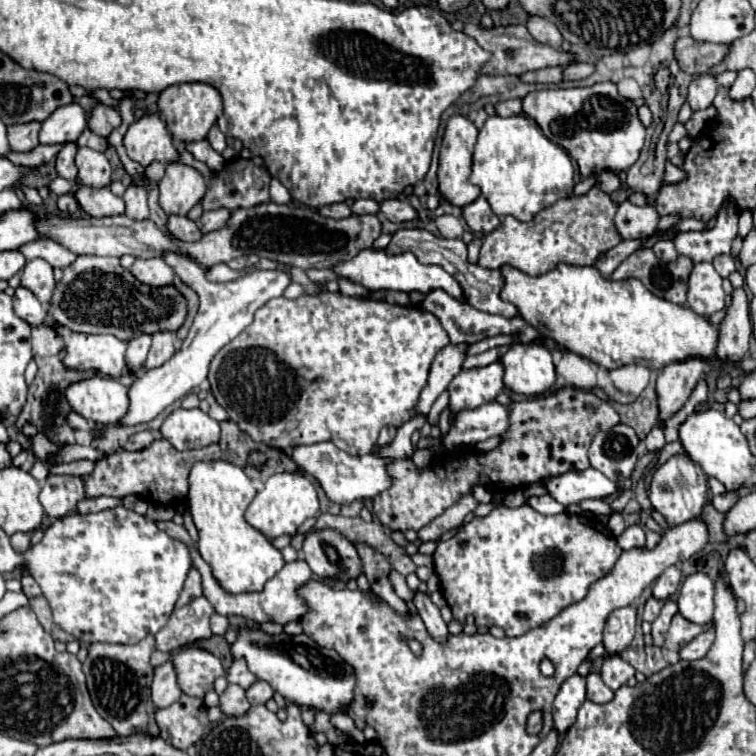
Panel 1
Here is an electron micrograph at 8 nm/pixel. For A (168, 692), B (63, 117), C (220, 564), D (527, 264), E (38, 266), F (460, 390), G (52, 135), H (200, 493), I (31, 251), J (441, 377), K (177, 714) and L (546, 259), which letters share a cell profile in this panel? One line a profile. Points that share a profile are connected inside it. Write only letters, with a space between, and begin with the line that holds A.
A
B G
C H
D L
E
F
I
J
K

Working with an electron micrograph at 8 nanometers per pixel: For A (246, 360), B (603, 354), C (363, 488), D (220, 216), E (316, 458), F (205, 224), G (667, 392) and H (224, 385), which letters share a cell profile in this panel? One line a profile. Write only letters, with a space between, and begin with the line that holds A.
A H
B
C E
D F
G

